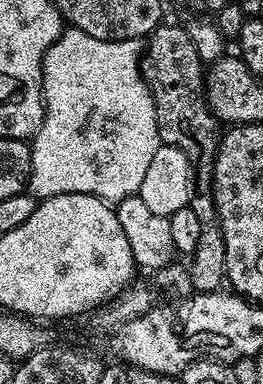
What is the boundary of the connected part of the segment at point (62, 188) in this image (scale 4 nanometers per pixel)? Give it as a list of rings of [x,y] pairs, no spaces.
[[[66,28],[60,37],[53,43],[51,49],[43,57],[43,69],[41,70],[41,93],[45,97],[45,120],[37,134],[31,139],[31,173],[29,174],[28,194],[34,195],[38,201],[50,199],[63,193],[89,193],[98,195],[110,205],[116,205],[122,199],[138,194],[143,185],[143,177],[147,168],[151,166],[151,157],[155,157],[158,147],[162,146],[161,134],[155,121],[155,105],[149,86],[141,78],[140,61],[143,54],[143,45],[140,40],[128,39],[127,41],[107,42],[99,38],[90,37],[82,30]]]

